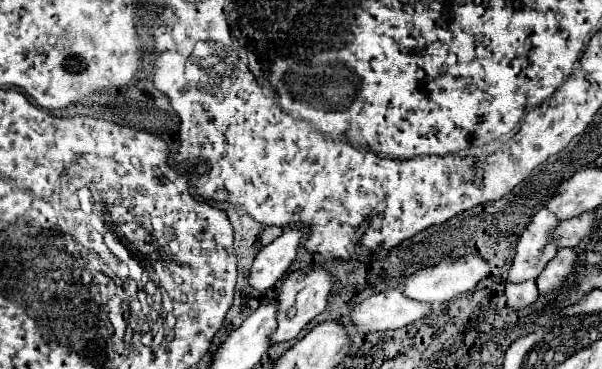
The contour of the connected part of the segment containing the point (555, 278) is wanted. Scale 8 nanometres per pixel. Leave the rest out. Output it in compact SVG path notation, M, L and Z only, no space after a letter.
M571 247L559 249L557 257L553 257L549 261L549 267L545 267L545 271L541 273L541 279L537 279L539 295L557 293L567 283L567 277L573 275L575 261L577 261L575 249L571 249Z

